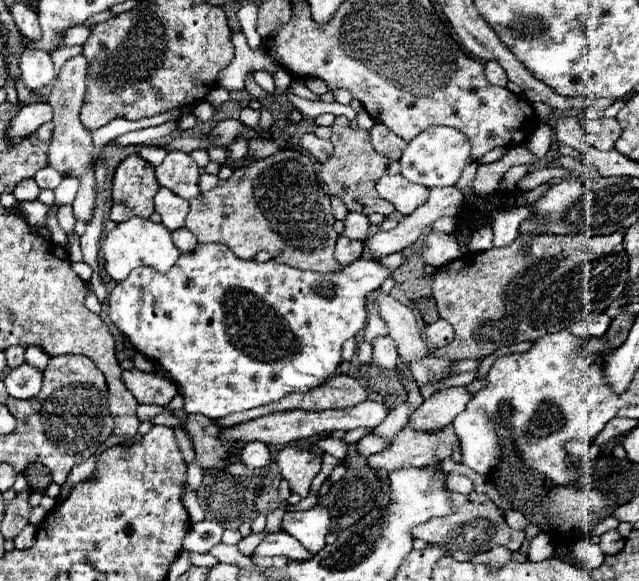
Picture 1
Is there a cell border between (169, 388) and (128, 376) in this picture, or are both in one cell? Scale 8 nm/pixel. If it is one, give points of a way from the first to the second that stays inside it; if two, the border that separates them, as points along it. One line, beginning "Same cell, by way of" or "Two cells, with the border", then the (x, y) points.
Same cell, by way of (167, 387)

